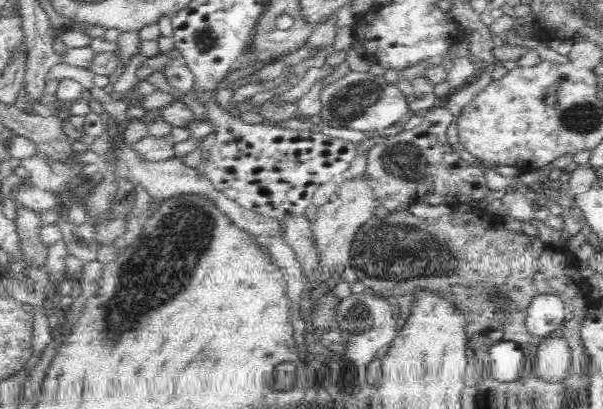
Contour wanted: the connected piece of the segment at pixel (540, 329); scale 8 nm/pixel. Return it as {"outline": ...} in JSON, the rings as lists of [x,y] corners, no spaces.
{"outline":[[[539,293],[527,305],[524,323],[531,334],[547,338],[547,334],[559,330],[564,318],[563,300],[554,294]]]}

